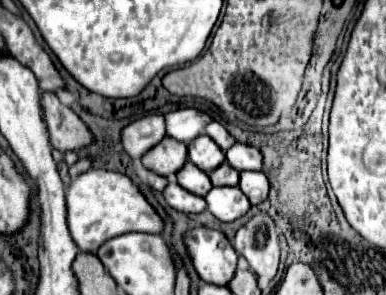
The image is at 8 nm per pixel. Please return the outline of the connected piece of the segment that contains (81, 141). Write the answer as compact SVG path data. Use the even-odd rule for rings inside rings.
M42 92L42 112L50 134L50 144L60 152L80 150L92 142L86 124L52 92Z

